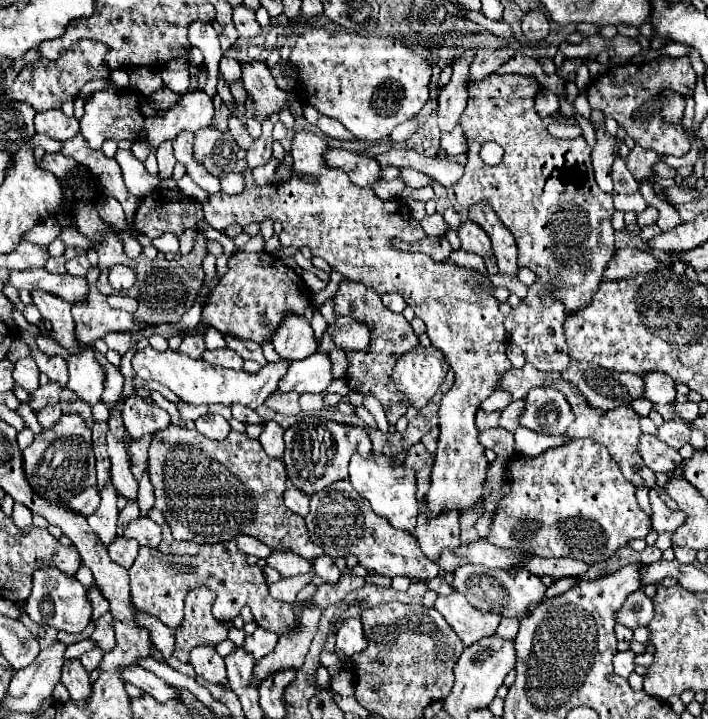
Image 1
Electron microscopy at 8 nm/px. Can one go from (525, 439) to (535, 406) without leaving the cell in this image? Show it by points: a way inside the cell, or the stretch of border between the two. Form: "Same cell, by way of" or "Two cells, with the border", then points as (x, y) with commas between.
Two cells, with the border (520, 426), (527, 427), (532, 431), (536, 431), (536, 433), (543, 433), (546, 435), (558, 436), (565, 434)

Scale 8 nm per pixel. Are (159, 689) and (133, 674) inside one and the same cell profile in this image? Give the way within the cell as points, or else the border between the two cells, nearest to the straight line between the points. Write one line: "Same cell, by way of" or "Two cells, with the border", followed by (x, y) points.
Same cell, by way of (147, 681)

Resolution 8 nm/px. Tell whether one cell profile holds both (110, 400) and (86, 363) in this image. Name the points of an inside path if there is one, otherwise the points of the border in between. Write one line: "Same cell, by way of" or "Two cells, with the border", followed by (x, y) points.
Two cells, with the border (96, 351), (97, 360), (100, 362), (100, 365), (105, 369), (104, 394), (101, 394), (101, 400)

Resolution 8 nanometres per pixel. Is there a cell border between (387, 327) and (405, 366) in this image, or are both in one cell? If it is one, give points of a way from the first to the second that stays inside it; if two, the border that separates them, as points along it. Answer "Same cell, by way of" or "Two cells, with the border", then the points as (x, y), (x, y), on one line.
Two cells, with the border (411, 404), (408, 397), (396, 387), (392, 375), (396, 361), (404, 353), (407, 353), (410, 349), (417, 348), (419, 345)

